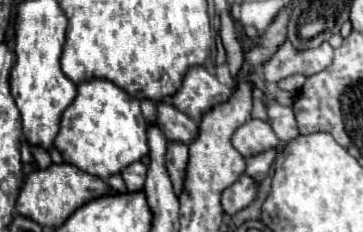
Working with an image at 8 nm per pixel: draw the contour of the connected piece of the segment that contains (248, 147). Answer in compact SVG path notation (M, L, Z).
M250 119L244 125L240 125L232 135L232 145L238 149L240 155L250 157L258 155L270 147L276 147L280 141L274 135L268 121L262 119Z

